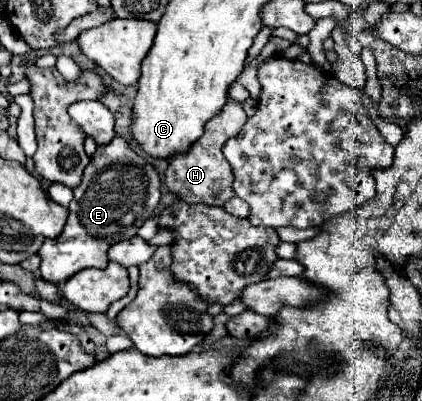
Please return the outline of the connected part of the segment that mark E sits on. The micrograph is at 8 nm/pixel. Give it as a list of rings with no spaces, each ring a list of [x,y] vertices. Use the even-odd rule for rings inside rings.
[[[115,136],[109,144],[99,144],[95,154],[91,156],[91,164],[83,172],[81,184],[73,190],[73,204],[77,204],[77,206],[69,204],[69,218],[67,218],[67,224],[65,224],[61,236],[57,236],[55,240],[45,240],[39,250],[39,256],[41,256],[39,270],[41,270],[43,280],[61,284],[61,282],[69,280],[73,274],[77,274],[79,270],[105,268],[109,264],[107,250],[121,240],[129,240],[129,238],[137,236],[141,224],[149,216],[155,214],[159,200],[161,200],[161,180],[159,180],[157,168],[153,164],[149,164],[143,156],[139,156],[135,152],[135,148],[123,136]]]

